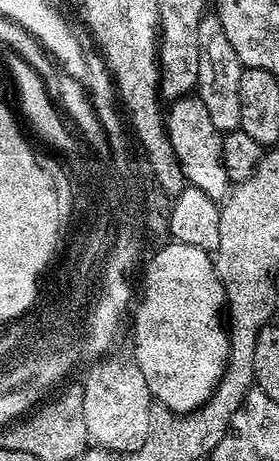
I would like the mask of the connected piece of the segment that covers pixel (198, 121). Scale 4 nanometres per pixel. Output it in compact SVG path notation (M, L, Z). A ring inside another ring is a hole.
M195 94L170 101L165 112L165 123L167 137L173 146L175 157L179 159L184 181L190 187L203 190L209 198L222 201L229 191L229 173L223 164L223 136L217 126L213 126L205 102L201 102Z

